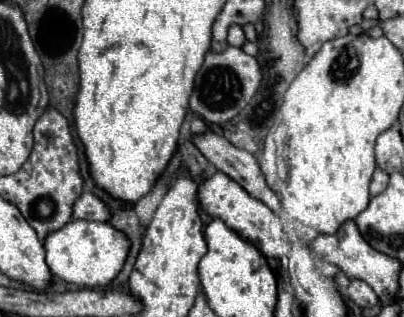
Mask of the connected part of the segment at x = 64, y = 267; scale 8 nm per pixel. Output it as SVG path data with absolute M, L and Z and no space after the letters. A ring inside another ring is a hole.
M70 220L56 232L50 232L44 240L46 264L54 276L86 286L86 288L102 288L112 282L112 278L122 270L126 260L130 242L128 238L114 230L106 222L88 222L88 220Z

